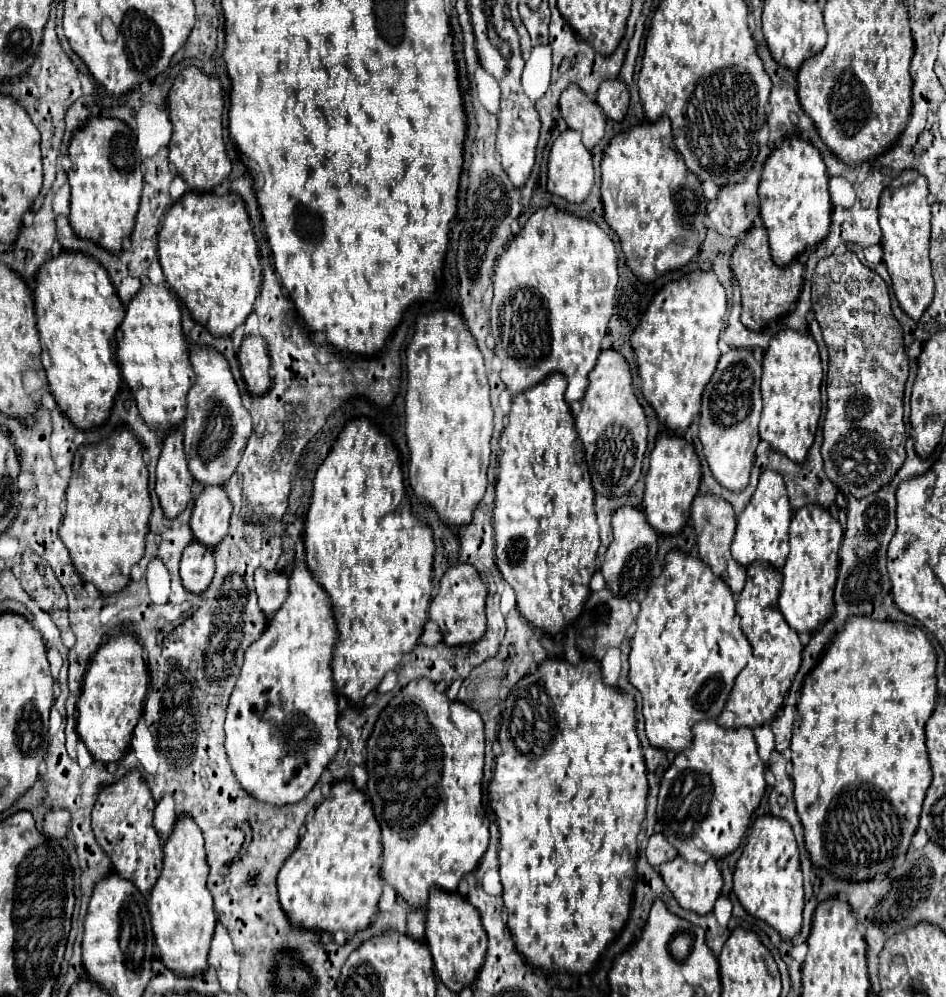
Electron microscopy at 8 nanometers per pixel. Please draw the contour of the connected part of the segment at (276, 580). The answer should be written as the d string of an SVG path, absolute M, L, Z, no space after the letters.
M255 571L255 585L257 585L257 597L263 613L271 617L285 601L289 593L289 577L279 571Z

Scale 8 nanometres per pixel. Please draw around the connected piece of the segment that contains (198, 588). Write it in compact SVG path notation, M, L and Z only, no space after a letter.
M197 541L189 543L183 551L179 567L183 587L191 593L203 593L211 585L213 571L215 571L213 551Z

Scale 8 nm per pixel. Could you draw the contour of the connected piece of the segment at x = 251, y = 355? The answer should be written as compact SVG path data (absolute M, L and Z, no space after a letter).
M259 335L245 337L237 357L239 357L241 373L247 383L249 393L251 395L265 395L271 385L271 375L269 375L271 361L269 361L265 339Z

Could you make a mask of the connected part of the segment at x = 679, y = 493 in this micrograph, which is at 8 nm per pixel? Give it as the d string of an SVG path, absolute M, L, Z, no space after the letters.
M661 435L649 459L649 473L645 477L645 497L643 497L643 513L651 527L661 535L677 535L687 519L691 503L699 491L701 483L701 463L691 443L683 437Z

